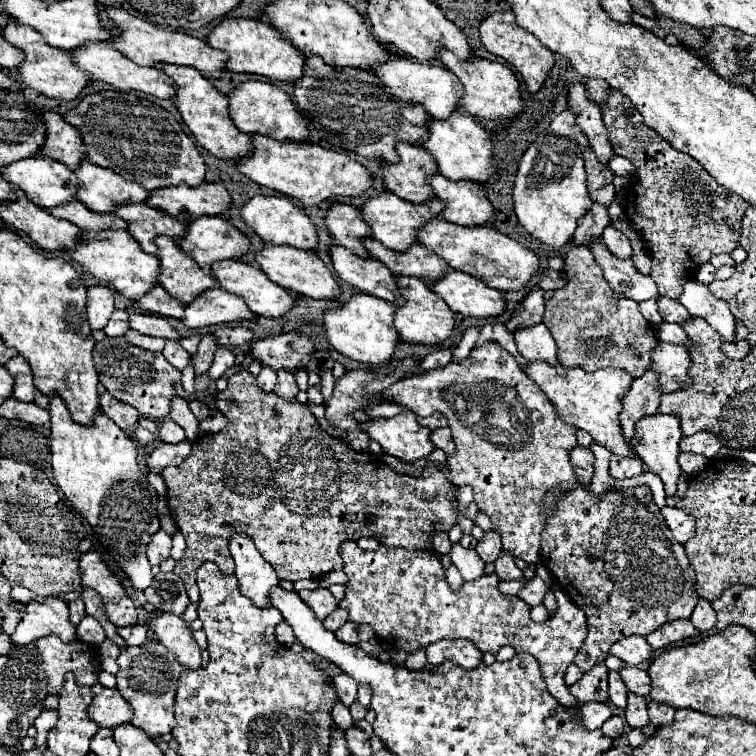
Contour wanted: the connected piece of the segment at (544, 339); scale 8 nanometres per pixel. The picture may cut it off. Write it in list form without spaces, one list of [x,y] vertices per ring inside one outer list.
[[[543,322],[535,326],[521,326],[519,330],[515,330],[515,342],[519,352],[527,360],[557,362],[555,340]]]

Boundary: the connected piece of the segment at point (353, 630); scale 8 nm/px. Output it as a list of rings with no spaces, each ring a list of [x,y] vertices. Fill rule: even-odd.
[[[345,622],[345,626],[341,626],[339,630],[335,630],[335,636],[347,644],[357,644],[357,624],[355,622]]]

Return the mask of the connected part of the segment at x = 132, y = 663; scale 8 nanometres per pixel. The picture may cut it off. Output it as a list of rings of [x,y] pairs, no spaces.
[[[147,642],[143,646],[125,646],[117,658],[119,672],[117,672],[117,688],[121,696],[131,704],[135,716],[131,720],[133,726],[145,730],[151,738],[157,734],[167,734],[175,728],[173,716],[173,698],[175,698],[175,684],[179,680],[179,672],[183,670],[175,656],[159,646],[159,642]]]

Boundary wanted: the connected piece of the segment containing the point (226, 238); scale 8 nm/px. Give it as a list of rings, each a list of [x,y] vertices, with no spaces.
[[[201,216],[187,226],[187,234],[177,240],[183,254],[193,258],[201,268],[209,268],[217,260],[241,258],[249,250],[249,240],[243,236],[233,224],[223,220],[221,216]]]

